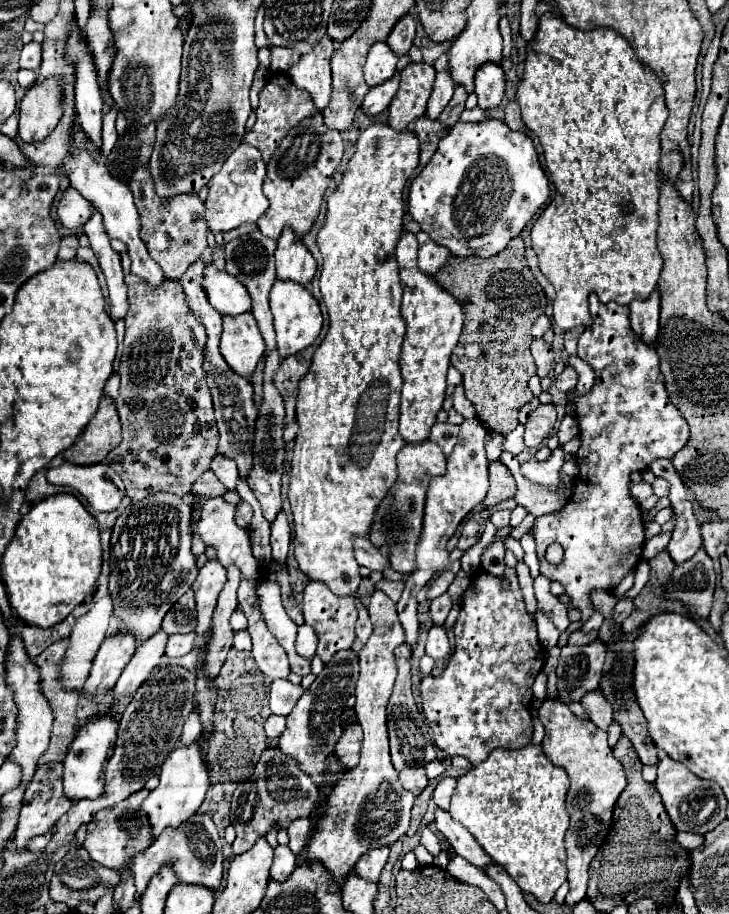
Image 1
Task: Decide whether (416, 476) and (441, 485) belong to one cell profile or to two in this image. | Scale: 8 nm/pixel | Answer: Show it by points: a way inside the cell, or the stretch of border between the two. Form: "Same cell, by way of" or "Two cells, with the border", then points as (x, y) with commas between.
Two cells, with the border (416, 561), (416, 550), (418, 549), (420, 534), (423, 532), (427, 491), (434, 476), (446, 473), (447, 457)

